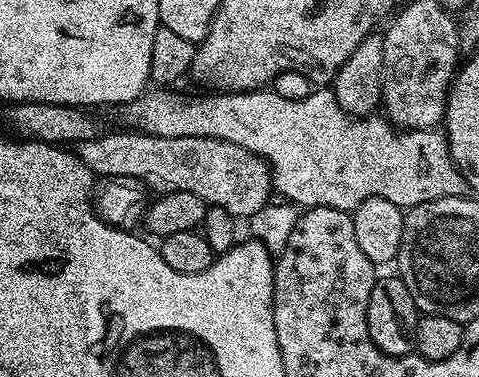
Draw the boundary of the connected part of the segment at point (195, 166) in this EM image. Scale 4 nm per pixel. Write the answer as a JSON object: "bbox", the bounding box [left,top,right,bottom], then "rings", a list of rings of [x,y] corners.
{"bbox":[76,132,273,220],"rings":[[[120,132],[76,143],[77,158],[87,164],[94,175],[131,176],[158,195],[171,192],[195,192],[209,206],[231,212],[238,220],[248,220],[271,198],[273,176],[271,167],[259,156],[231,144],[227,140],[179,136],[164,138],[140,132]]]}

